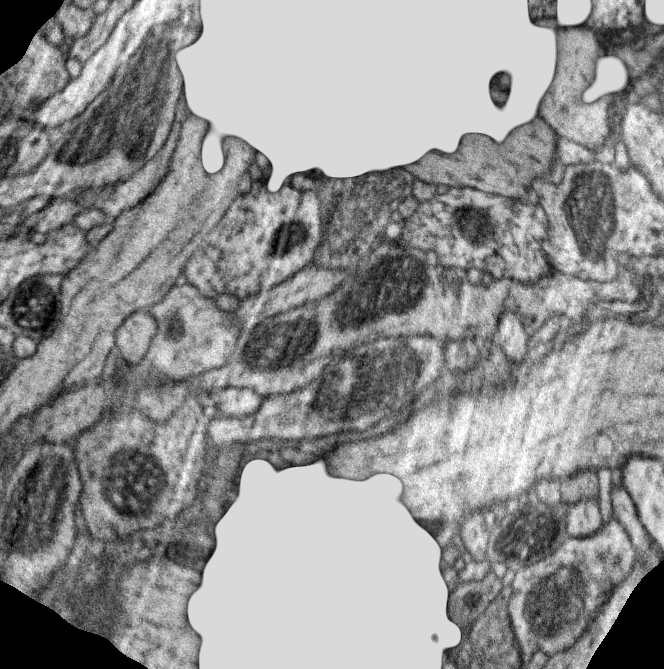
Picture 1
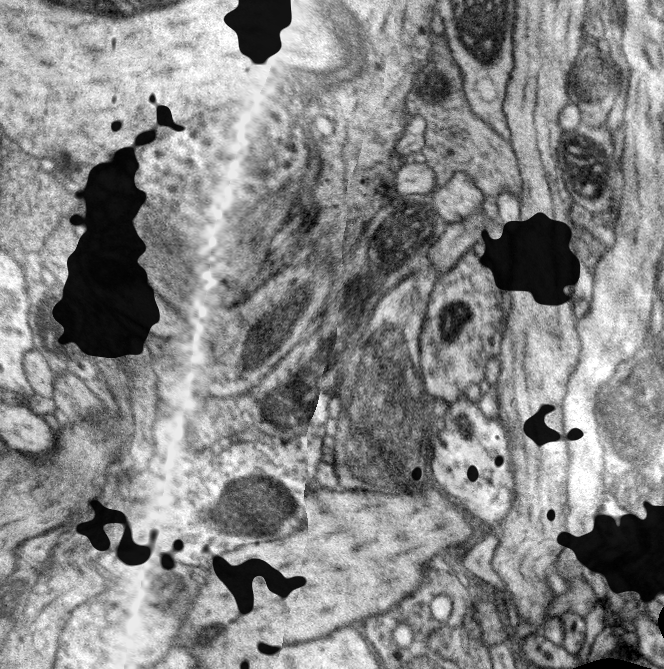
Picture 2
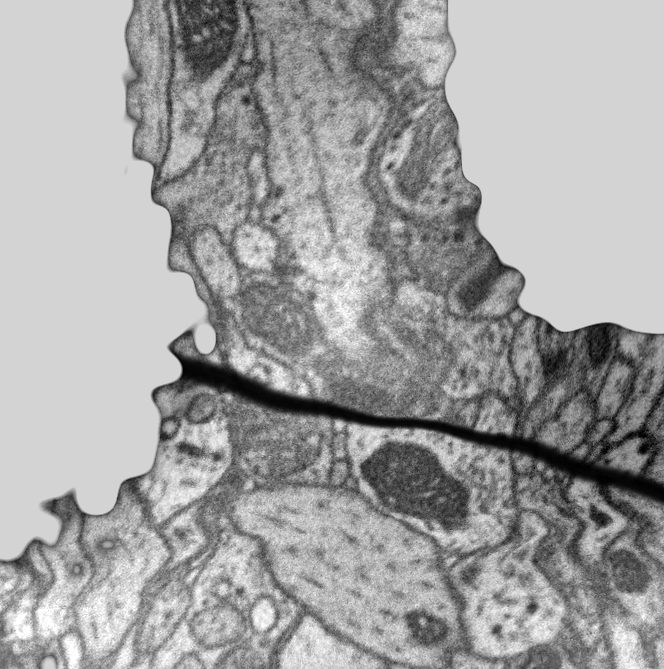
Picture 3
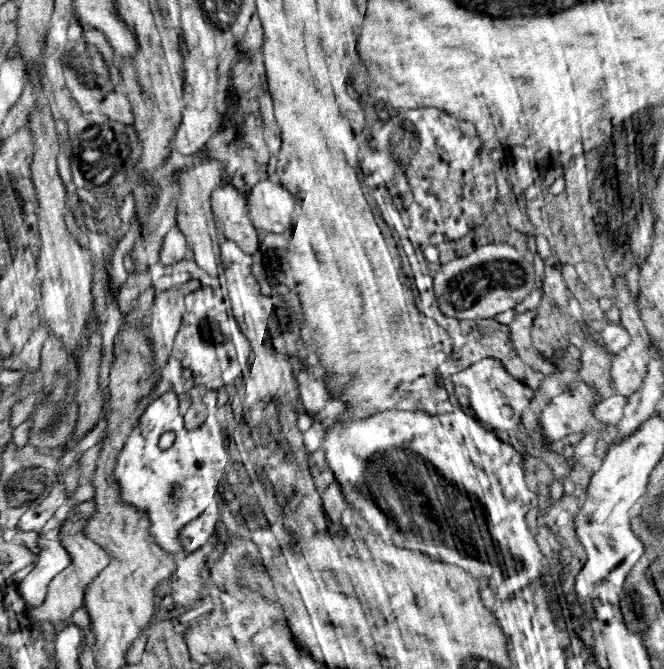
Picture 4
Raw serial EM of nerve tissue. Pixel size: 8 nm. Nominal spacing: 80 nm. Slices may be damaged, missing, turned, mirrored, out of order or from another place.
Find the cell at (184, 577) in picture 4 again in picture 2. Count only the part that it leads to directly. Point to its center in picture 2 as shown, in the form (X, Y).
(478, 560)

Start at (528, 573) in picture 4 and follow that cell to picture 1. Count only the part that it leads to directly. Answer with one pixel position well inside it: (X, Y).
(469, 224)

